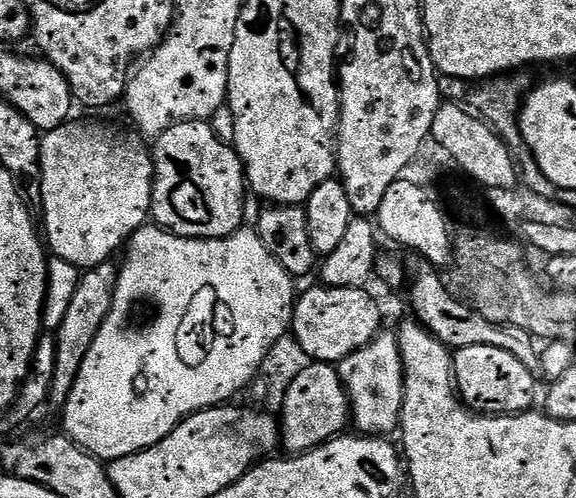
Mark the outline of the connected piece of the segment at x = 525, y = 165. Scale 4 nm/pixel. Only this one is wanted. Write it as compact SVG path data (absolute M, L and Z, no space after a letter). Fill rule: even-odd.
M517 71L505 76L498 76L489 82L480 84L477 89L471 89L467 93L468 84L461 79L451 78L448 75L442 75L438 81L439 94L445 99L458 99L463 101L467 95L466 104L477 114L484 122L490 124L497 133L497 137L509 149L513 157L516 169L519 170L519 177L522 186L533 193L541 193L541 197L552 197L556 194L557 188L548 181L545 173L537 165L529 145L523 139L523 134L519 129L518 114L522 110L522 104L525 96L530 92L533 82L526 76L527 73Z

